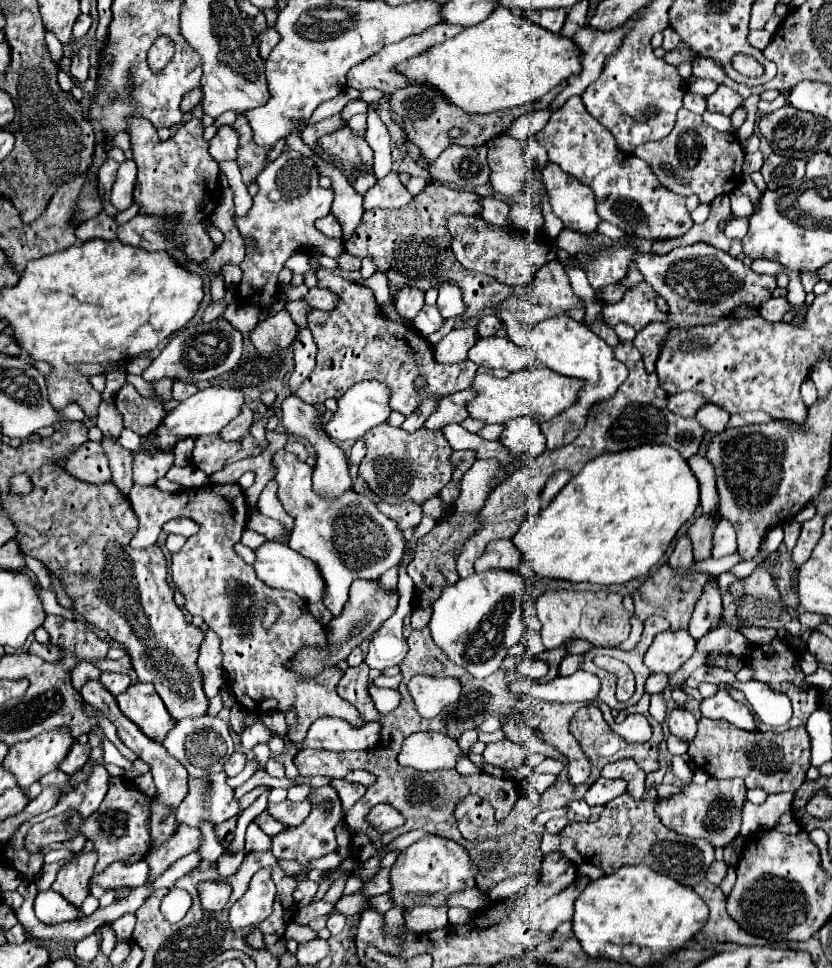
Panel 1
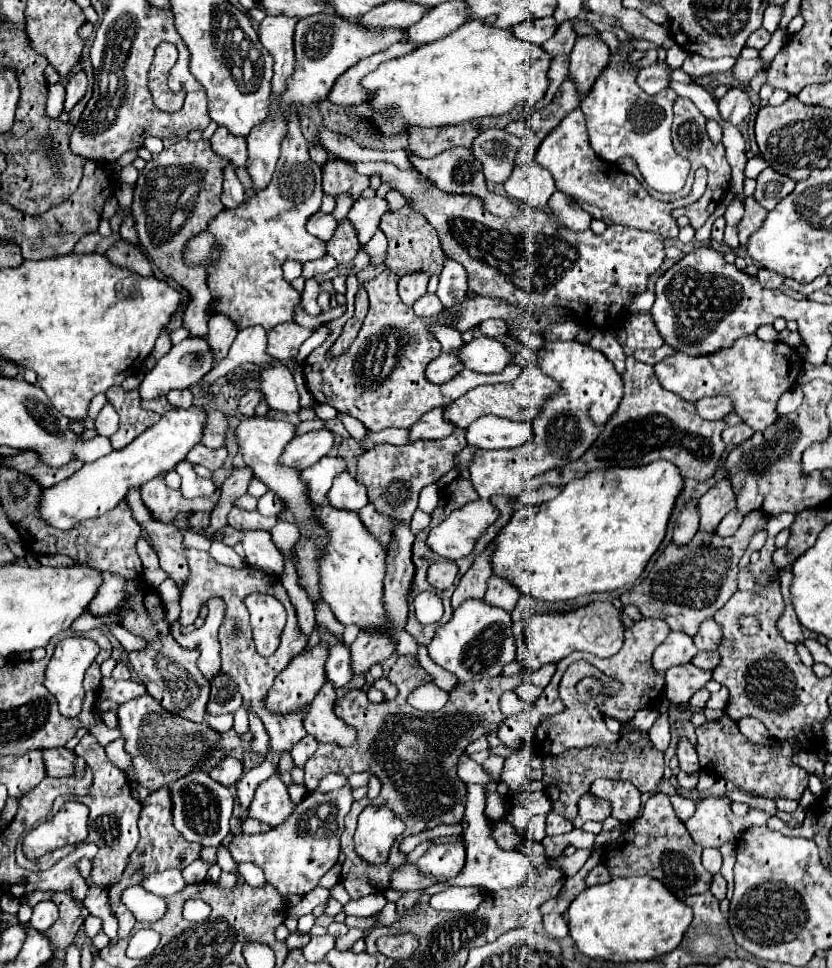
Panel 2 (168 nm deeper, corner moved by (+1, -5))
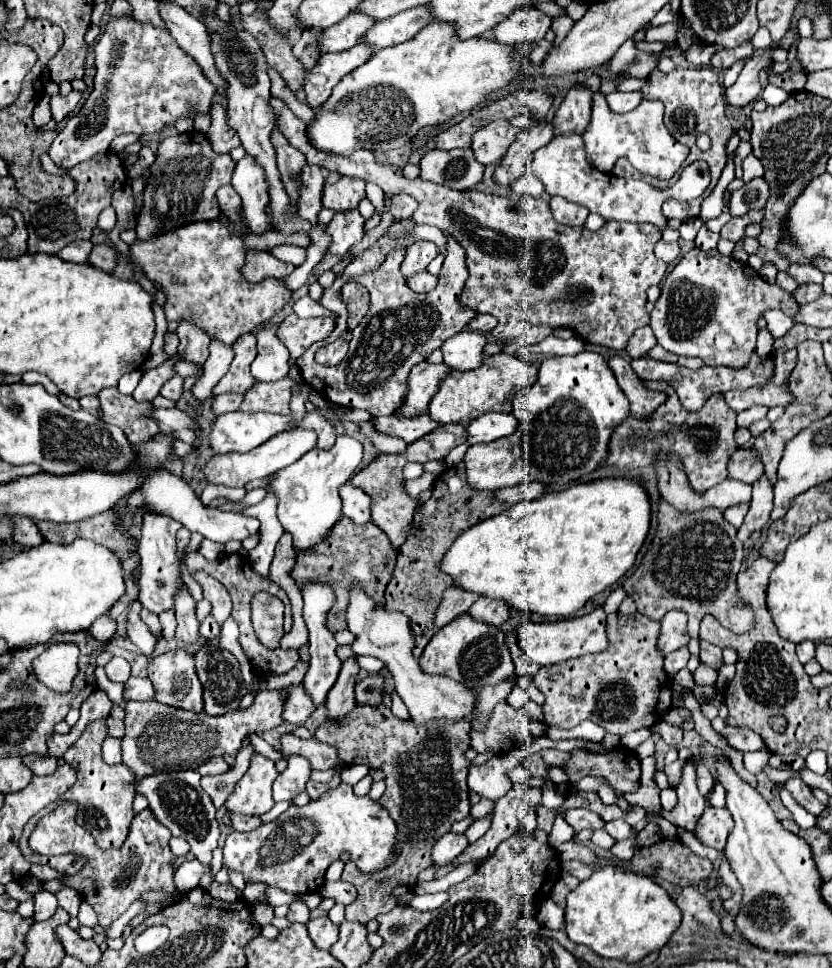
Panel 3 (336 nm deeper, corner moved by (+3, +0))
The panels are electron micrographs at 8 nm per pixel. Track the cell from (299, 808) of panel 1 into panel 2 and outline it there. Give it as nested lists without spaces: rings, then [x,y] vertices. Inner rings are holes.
[[[275,773],[267,781],[257,785],[255,797],[247,811],[247,817],[253,817],[271,827],[277,827],[293,813],[293,809],[295,809],[295,805],[289,799],[287,787],[281,781],[279,773]]]

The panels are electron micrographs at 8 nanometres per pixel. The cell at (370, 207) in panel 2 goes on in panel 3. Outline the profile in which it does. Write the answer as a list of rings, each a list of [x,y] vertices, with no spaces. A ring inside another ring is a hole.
[[[357,208],[353,210],[345,210],[345,212],[337,212],[333,216],[333,220],[327,224],[327,232],[333,238],[333,244],[329,248],[331,254],[345,254],[353,244],[361,242],[363,234],[365,234],[365,218],[359,214]]]

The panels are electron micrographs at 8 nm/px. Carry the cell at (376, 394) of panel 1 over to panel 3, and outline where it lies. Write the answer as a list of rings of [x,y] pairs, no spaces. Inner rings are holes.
[[[303,428],[287,430],[287,432],[281,432],[281,434],[273,436],[269,442],[257,446],[257,450],[251,450],[247,454],[217,454],[205,466],[205,476],[213,484],[239,488],[239,486],[245,486],[251,480],[265,478],[265,476],[269,476],[269,474],[273,474],[273,472],[297,462],[303,454],[307,454],[315,446],[317,446],[317,434],[313,430],[303,430]]]

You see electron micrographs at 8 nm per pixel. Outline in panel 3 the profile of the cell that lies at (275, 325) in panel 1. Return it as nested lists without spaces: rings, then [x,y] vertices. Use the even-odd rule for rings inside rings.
[[[287,316],[277,328],[277,338],[287,346],[291,360],[297,360],[313,342],[325,340],[333,332],[335,324],[331,318],[299,318]]]

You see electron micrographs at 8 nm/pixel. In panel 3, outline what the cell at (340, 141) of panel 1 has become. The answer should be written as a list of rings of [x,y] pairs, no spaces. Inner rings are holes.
[[[337,176],[331,182],[325,182],[323,188],[323,206],[339,210],[349,210],[359,204],[365,196],[365,180],[351,176]]]

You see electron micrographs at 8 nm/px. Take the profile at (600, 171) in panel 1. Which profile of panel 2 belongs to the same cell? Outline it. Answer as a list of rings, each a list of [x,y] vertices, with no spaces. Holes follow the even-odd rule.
[[[579,107],[571,111],[555,127],[555,131],[547,135],[547,139],[543,139],[543,143],[537,149],[535,163],[539,163],[553,175],[557,191],[573,197],[593,219],[601,219],[607,225],[621,223],[621,225],[635,227],[641,231],[661,233],[667,239],[677,237],[679,229],[677,229],[675,219],[671,217],[671,211],[675,207],[681,207],[683,203],[681,201],[663,203],[663,201],[653,199],[633,175],[621,173],[615,165],[599,159],[589,145],[583,111],[579,111]]]

